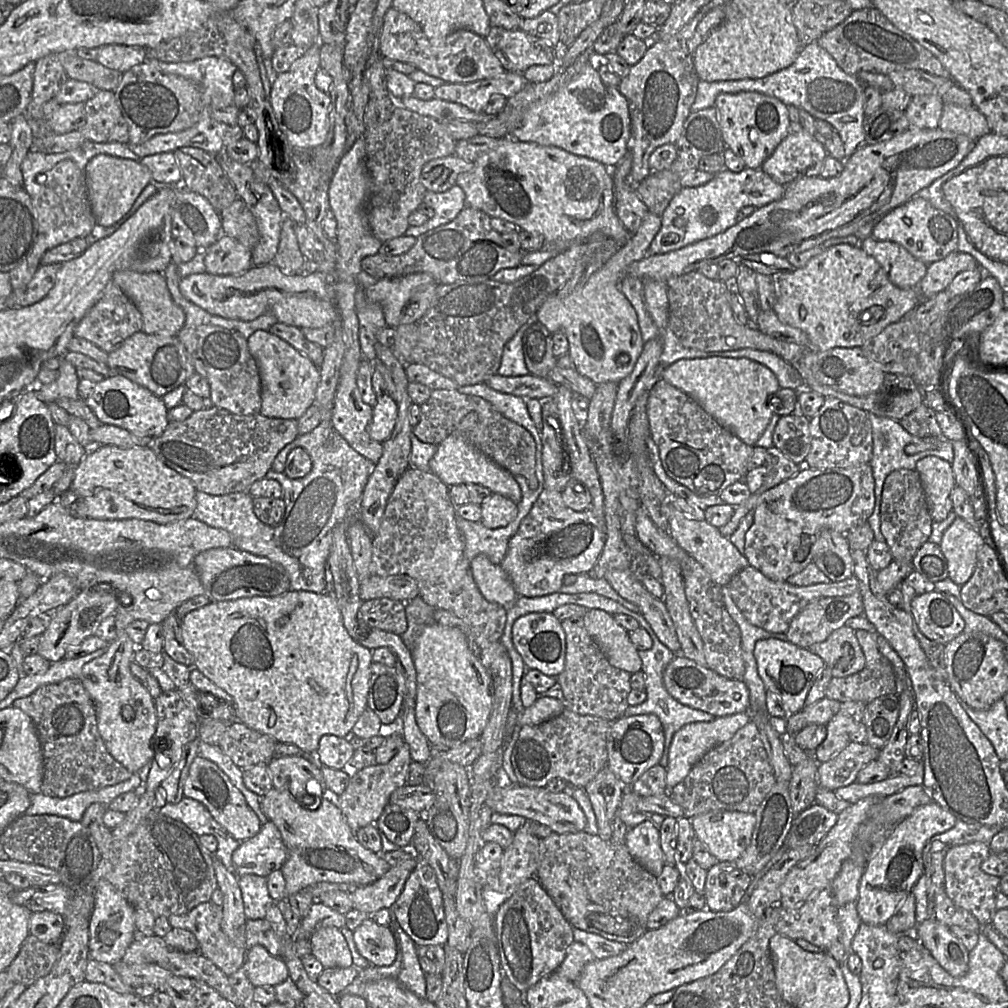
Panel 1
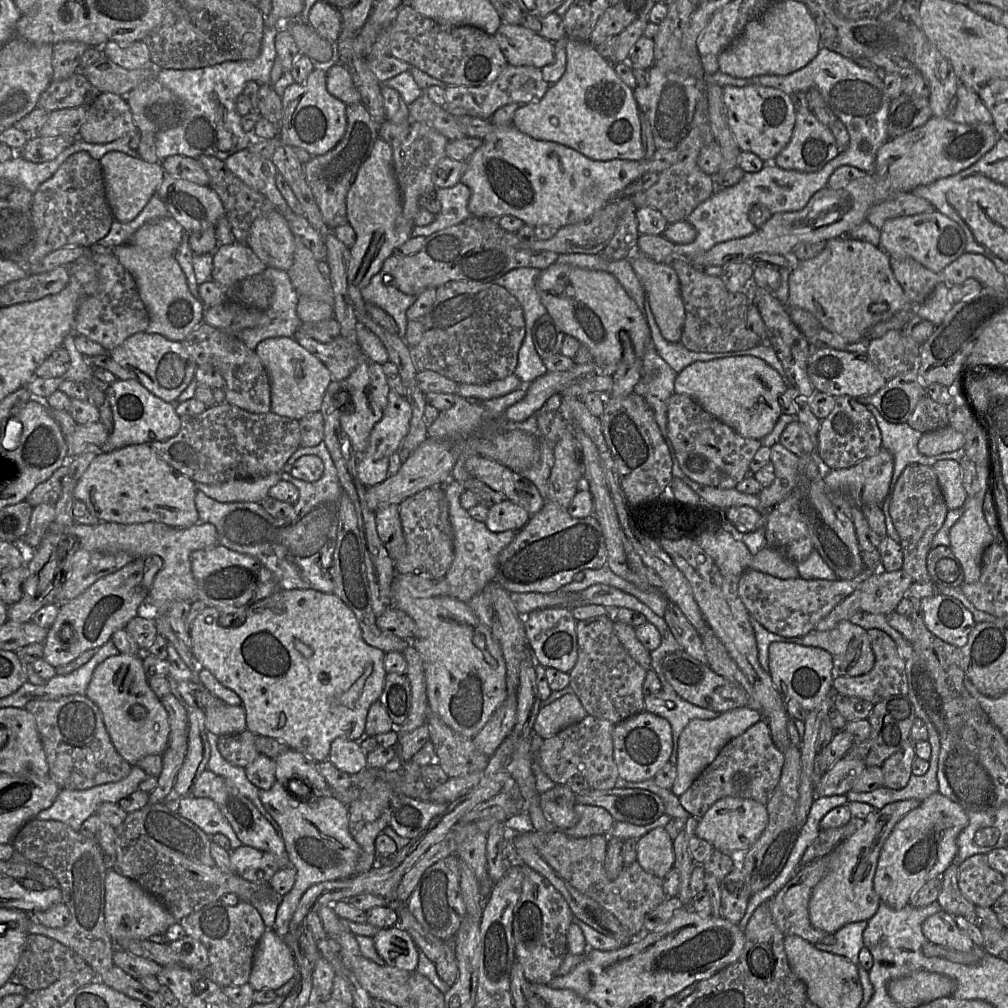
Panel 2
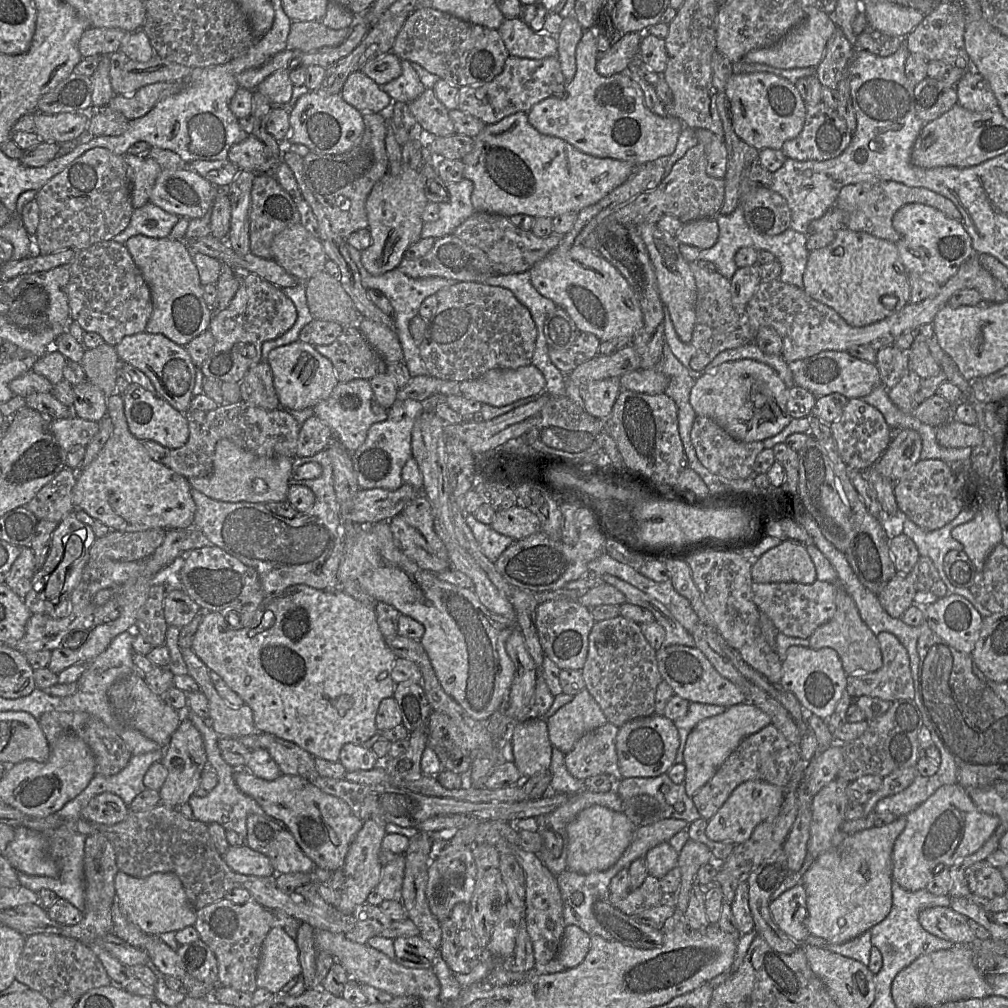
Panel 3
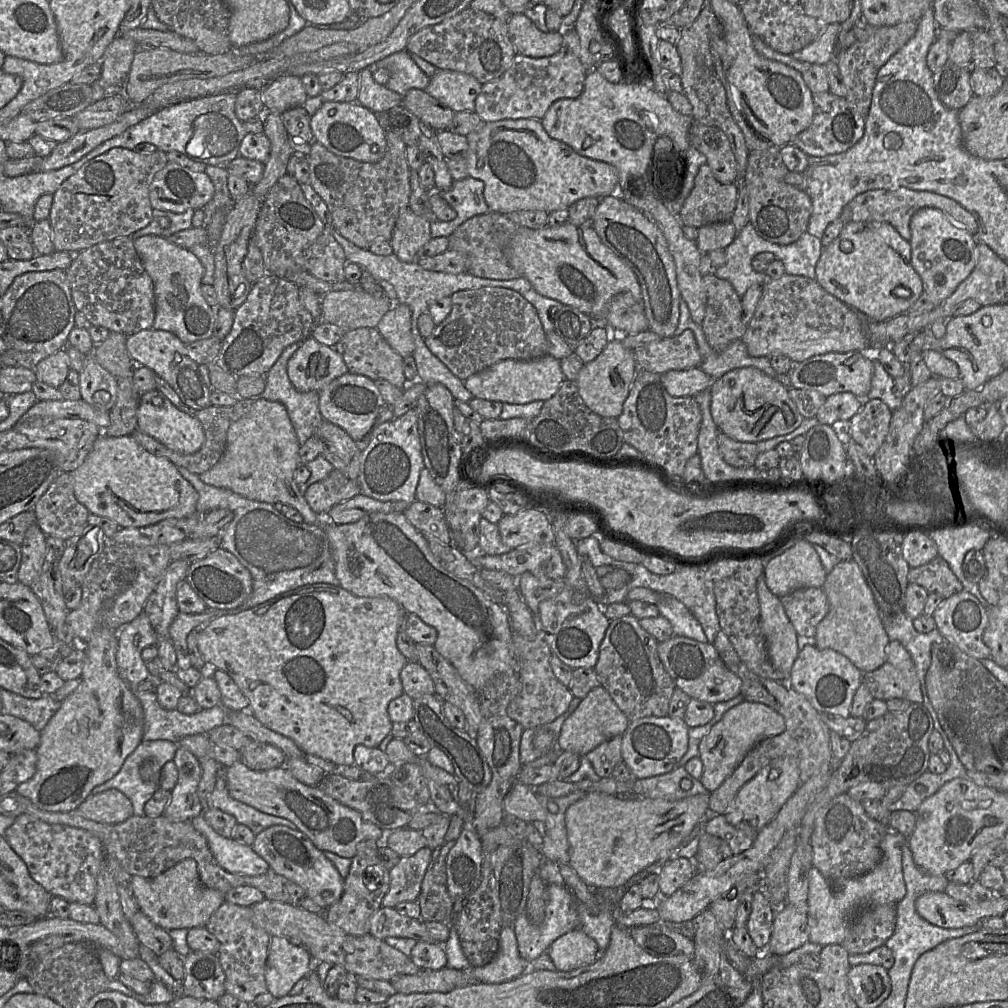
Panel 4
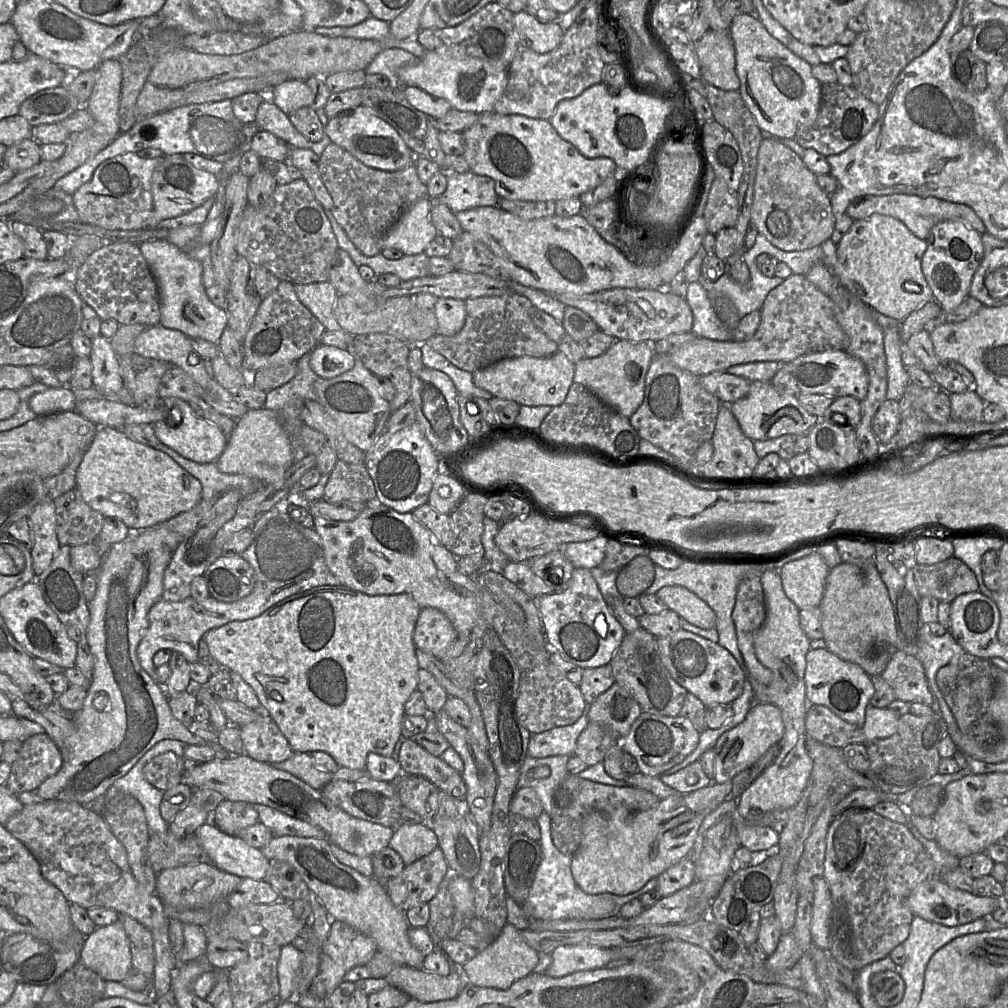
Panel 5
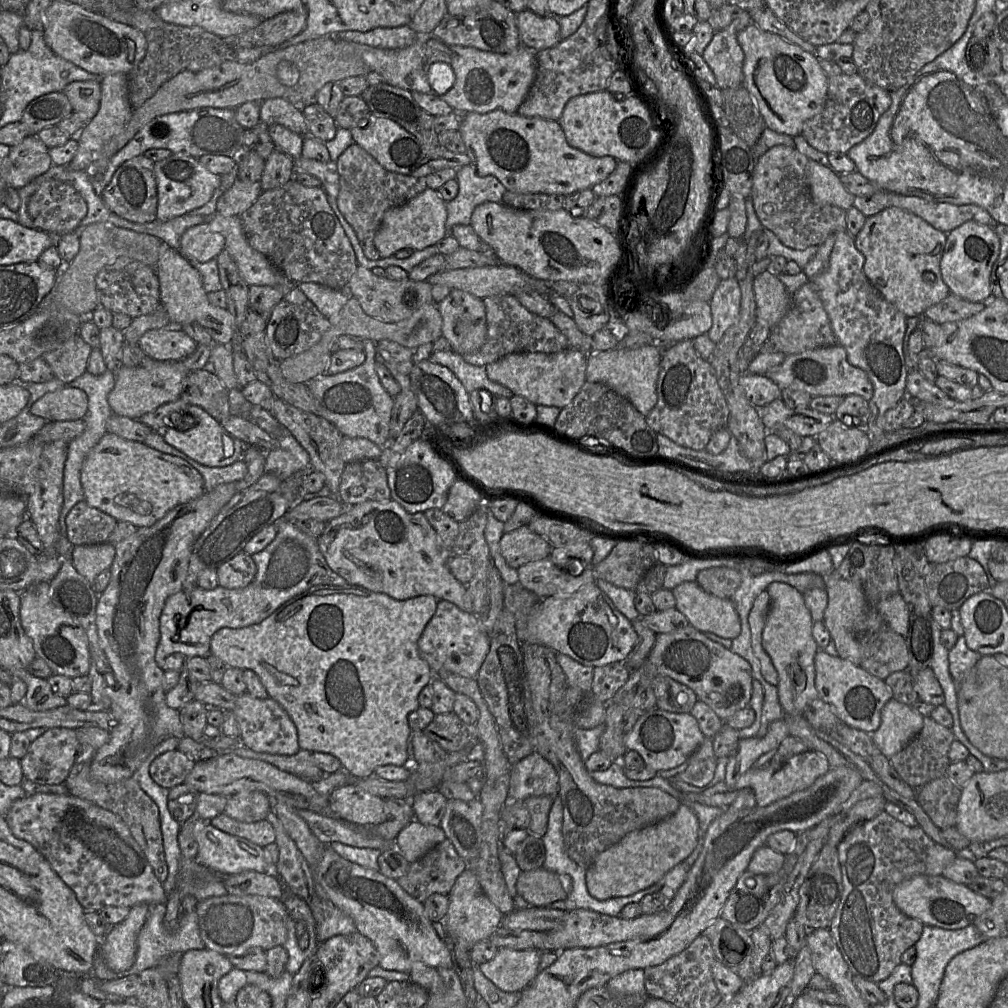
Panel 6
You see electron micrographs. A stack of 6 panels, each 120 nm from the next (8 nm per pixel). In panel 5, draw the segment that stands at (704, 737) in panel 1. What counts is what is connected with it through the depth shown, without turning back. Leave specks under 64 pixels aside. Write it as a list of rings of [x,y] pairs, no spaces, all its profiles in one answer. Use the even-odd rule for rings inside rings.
[[[753,703],[745,719],[724,732],[715,743],[715,761],[712,782],[723,784],[741,771],[749,768],[769,748],[778,745],[784,734],[784,722],[780,709],[771,703]]]

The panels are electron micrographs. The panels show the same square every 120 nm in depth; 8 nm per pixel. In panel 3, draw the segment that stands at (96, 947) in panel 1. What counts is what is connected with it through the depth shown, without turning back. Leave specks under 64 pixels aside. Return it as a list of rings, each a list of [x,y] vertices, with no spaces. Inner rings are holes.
[[[118,871],[115,876],[115,896],[122,912],[144,933],[158,936],[166,932],[177,932],[196,921],[196,909],[189,903],[182,882],[172,873],[154,873],[137,878]]]

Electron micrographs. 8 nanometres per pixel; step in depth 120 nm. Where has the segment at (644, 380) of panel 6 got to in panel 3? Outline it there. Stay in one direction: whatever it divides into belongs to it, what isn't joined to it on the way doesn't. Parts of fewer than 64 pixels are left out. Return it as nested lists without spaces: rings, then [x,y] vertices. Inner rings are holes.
[[[620,377],[593,381],[587,385],[584,408],[594,417],[606,420],[621,391]]]

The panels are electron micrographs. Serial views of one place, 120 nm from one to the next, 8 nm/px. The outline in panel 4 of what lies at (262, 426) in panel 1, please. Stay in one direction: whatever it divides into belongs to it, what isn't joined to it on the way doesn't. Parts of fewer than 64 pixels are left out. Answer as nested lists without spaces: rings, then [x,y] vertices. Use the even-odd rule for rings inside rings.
[[[254,398],[241,399],[231,406],[208,406],[204,409],[198,410],[195,413],[195,417],[201,423],[205,432],[205,442],[203,446],[194,454],[181,454],[173,451],[154,439],[153,437],[136,429],[131,435],[132,437],[148,452],[165,457],[171,461],[176,467],[183,467],[191,473],[200,475],[205,471],[211,469],[222,457],[226,444],[227,444],[227,432],[230,426],[238,421],[243,415],[245,415],[252,407],[256,400]]]

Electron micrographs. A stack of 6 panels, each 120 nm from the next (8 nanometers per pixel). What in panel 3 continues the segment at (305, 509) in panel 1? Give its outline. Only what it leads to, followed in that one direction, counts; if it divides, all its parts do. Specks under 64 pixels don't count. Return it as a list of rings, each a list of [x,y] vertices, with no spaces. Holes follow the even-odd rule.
[[[324,449],[313,456],[294,458],[292,474],[301,465],[309,462],[319,463],[322,467],[322,474],[316,479],[291,478],[291,484],[311,489],[315,495],[315,502],[308,511],[298,513],[294,518],[279,516],[264,503],[217,501],[191,488],[192,498],[196,504],[194,527],[203,532],[209,544],[223,549],[245,565],[255,569],[266,596],[282,592],[294,585],[306,585],[319,590],[332,590],[339,587],[338,569],[343,554],[343,524],[334,487],[332,463],[327,450]]]

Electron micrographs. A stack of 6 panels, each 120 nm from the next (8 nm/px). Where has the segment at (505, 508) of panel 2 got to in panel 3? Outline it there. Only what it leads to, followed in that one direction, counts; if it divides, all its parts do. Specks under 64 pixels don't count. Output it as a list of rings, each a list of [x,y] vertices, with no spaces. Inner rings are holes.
[[[518,505],[496,512],[490,525],[499,534],[509,536],[515,541],[542,531],[539,518],[529,509]]]

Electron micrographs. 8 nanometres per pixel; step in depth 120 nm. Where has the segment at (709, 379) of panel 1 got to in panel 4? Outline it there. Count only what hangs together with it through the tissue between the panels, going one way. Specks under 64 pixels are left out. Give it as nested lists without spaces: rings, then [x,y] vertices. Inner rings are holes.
[[[754,367],[725,373],[714,380],[709,390],[713,421],[721,432],[739,442],[757,443],[789,434],[805,419],[789,397],[788,388]]]

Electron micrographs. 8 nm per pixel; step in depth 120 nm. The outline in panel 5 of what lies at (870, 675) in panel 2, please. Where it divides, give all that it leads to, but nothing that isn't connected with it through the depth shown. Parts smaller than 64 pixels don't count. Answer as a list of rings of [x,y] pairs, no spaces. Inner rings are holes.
[[[893,651],[880,676],[891,686],[896,700],[928,706],[934,702],[922,663],[904,651]]]

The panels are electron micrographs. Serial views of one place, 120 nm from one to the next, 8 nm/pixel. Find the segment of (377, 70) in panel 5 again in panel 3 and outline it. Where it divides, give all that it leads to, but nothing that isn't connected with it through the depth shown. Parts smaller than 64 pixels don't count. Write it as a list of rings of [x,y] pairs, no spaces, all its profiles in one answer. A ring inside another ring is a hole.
[[[400,60],[402,65],[401,75],[387,84],[379,85],[393,101],[409,104],[418,98],[427,88],[421,82],[411,62]]]

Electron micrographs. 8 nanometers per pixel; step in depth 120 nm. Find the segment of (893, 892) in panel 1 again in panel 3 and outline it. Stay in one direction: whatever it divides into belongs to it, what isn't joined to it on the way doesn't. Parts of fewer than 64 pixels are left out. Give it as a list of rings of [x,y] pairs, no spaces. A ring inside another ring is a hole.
[[[958,784],[936,790],[906,816],[906,825],[892,851],[892,881],[908,891],[924,889],[934,876],[978,851],[993,835],[999,818],[979,810]]]

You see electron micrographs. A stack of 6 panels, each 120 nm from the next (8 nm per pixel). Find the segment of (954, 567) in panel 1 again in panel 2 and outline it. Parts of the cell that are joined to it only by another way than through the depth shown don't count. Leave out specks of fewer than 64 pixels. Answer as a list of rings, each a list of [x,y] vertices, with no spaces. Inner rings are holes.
[[[986,457],[986,465],[977,465],[977,475],[981,489],[973,497],[967,497],[963,506],[964,513],[952,526],[949,532],[950,549],[959,560],[964,573],[964,583],[970,584],[978,581],[981,575],[981,561],[985,549],[995,541],[995,537],[985,519],[983,503],[987,491],[990,495],[990,461]]]

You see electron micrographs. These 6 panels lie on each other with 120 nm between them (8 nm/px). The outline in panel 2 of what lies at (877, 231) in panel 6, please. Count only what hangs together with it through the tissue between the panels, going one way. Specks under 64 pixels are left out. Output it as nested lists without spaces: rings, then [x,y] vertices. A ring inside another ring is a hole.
[[[850,237],[832,238],[817,256],[804,261],[795,261],[789,276],[787,305],[810,312],[820,322],[822,328],[840,335],[848,343],[861,343],[873,326],[888,320],[910,304],[893,274],[890,256],[879,246]]]

